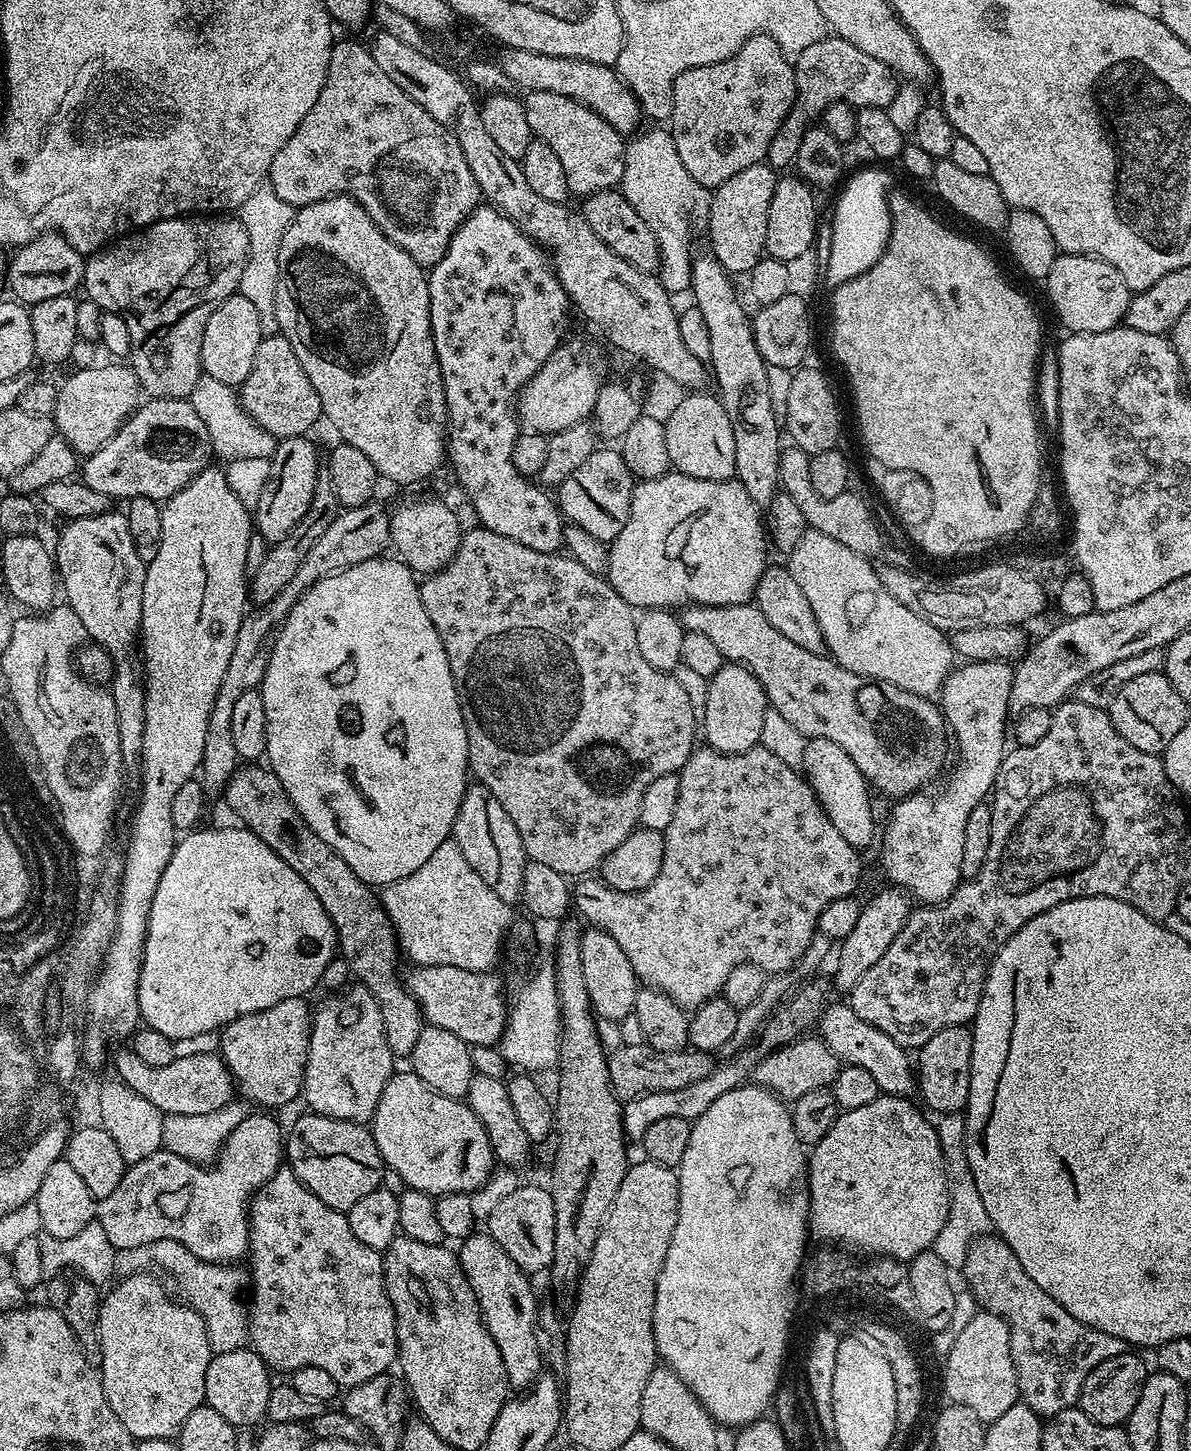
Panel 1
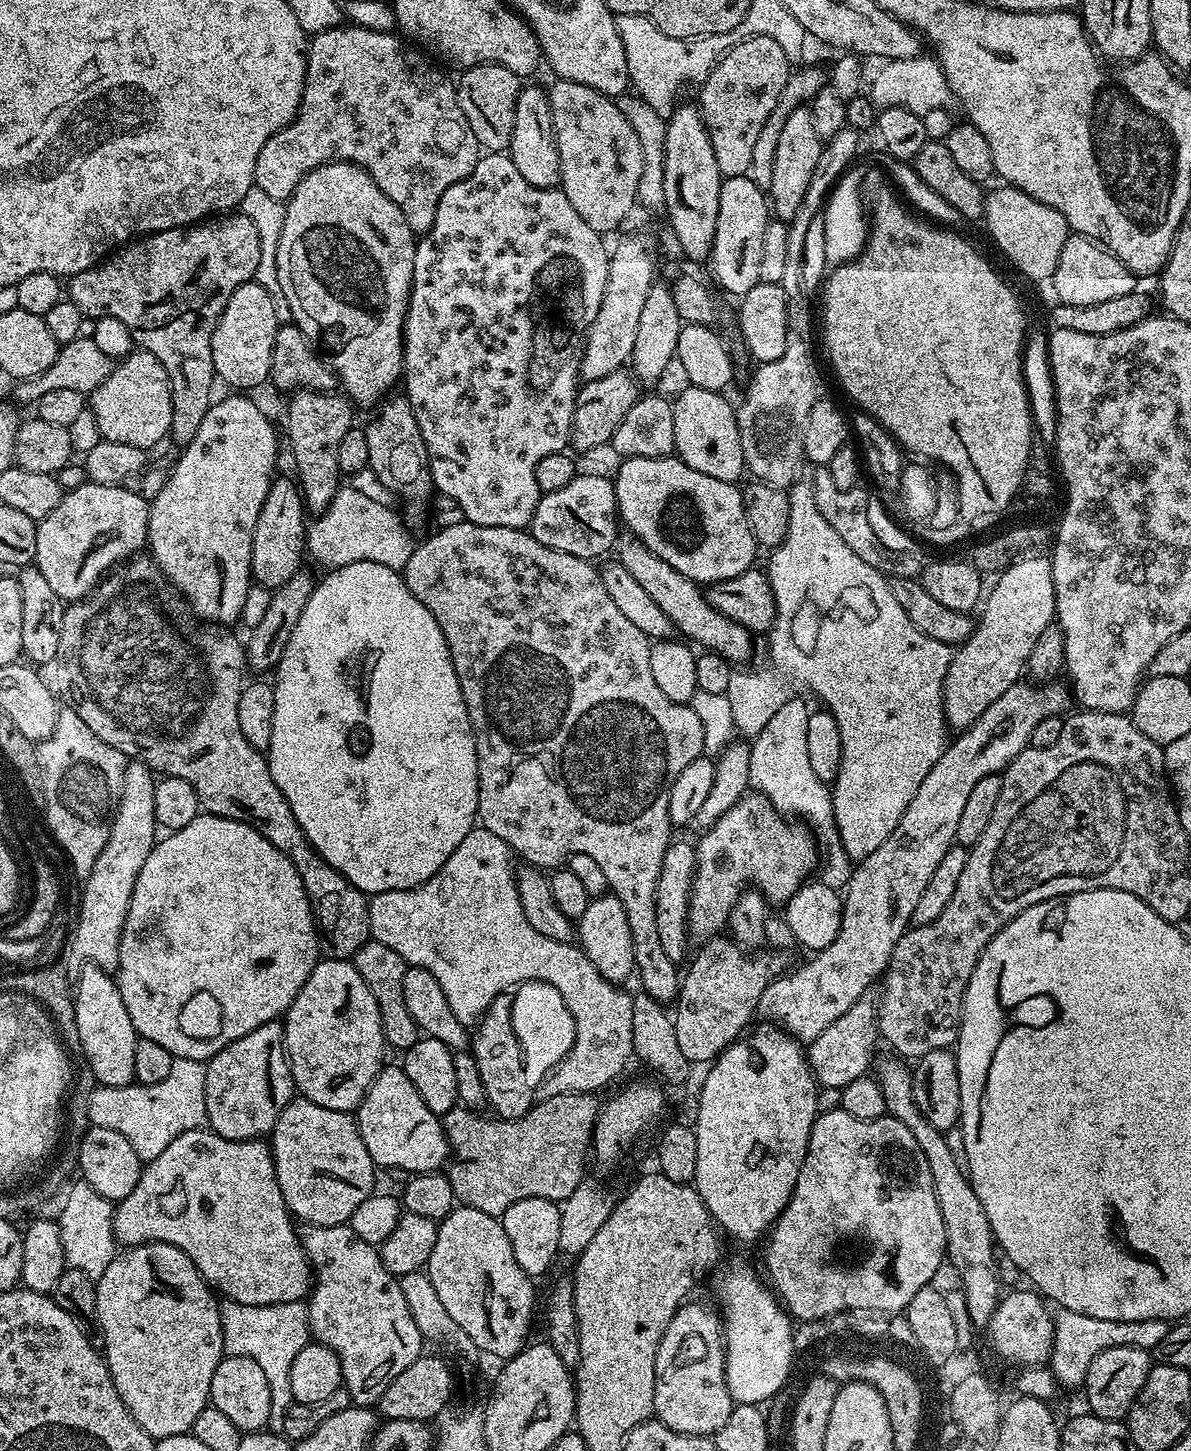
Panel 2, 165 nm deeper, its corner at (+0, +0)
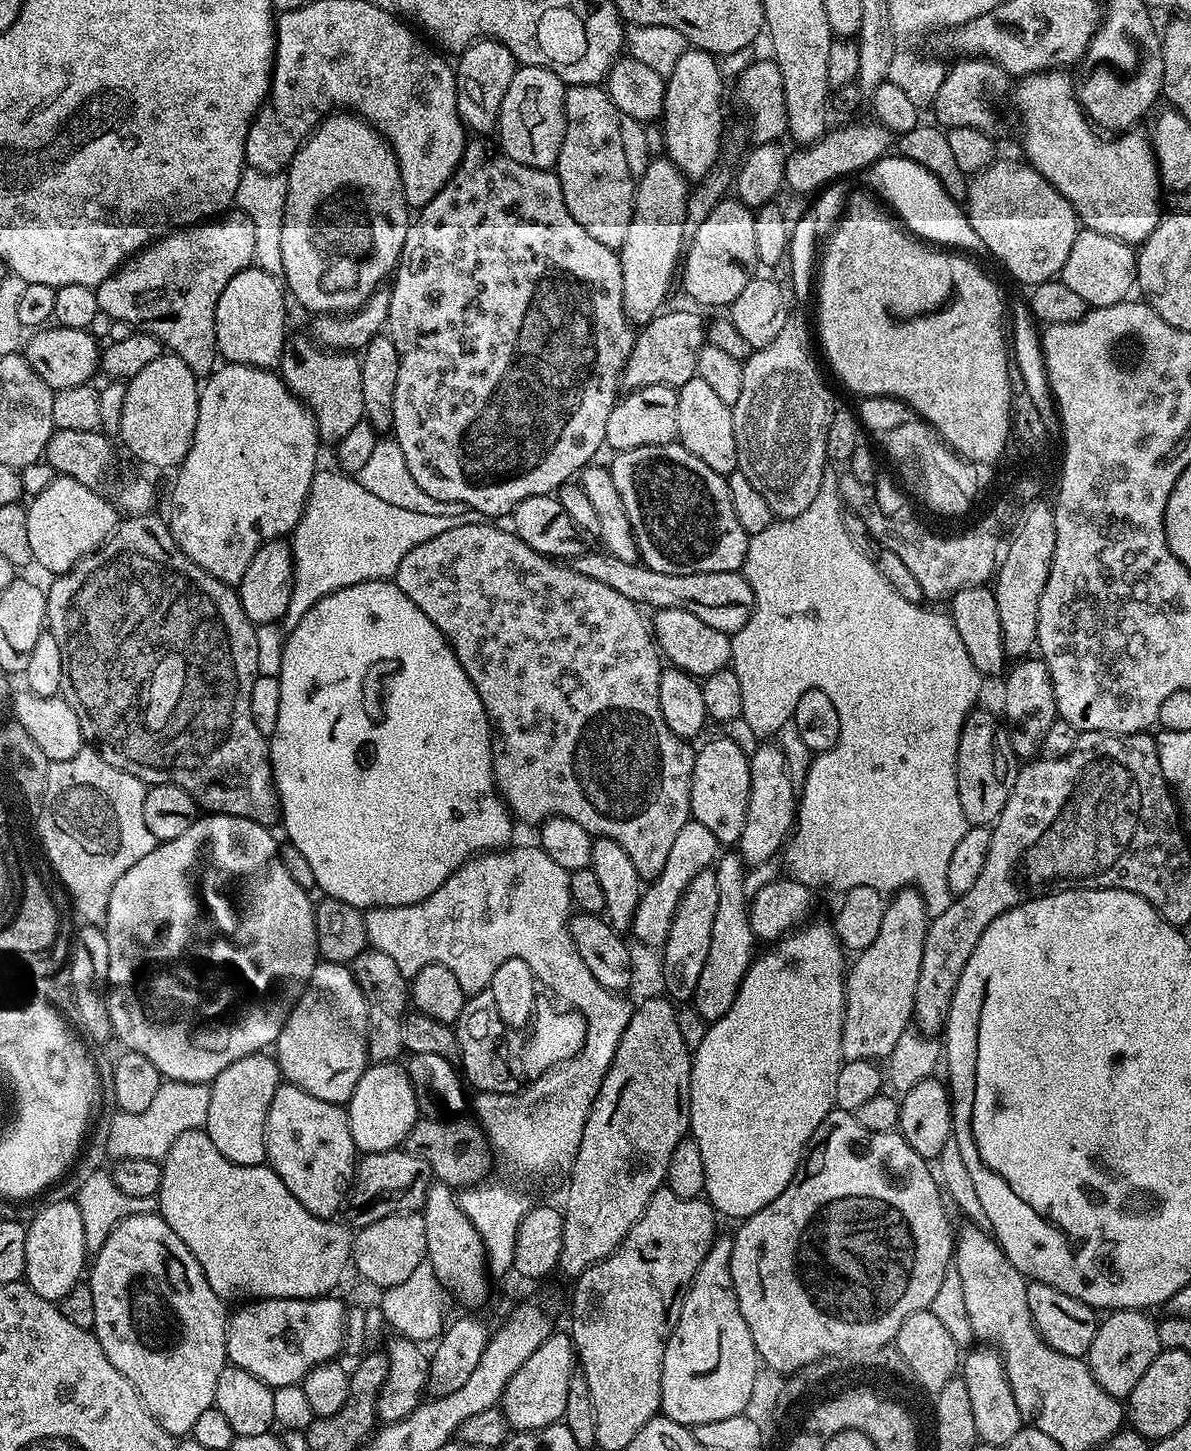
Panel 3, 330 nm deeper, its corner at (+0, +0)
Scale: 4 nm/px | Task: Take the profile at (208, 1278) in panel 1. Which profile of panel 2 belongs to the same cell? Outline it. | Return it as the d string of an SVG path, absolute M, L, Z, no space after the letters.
M224 1300L220 1306L220 1321L225 1353L254 1358L254 1362L262 1366L262 1374L266 1374L266 1382L270 1382L271 1423L278 1426L284 1421L285 1410L294 1402L290 1394L290 1365L298 1350L310 1342L307 1303L295 1300L285 1304L246 1306L233 1300Z

